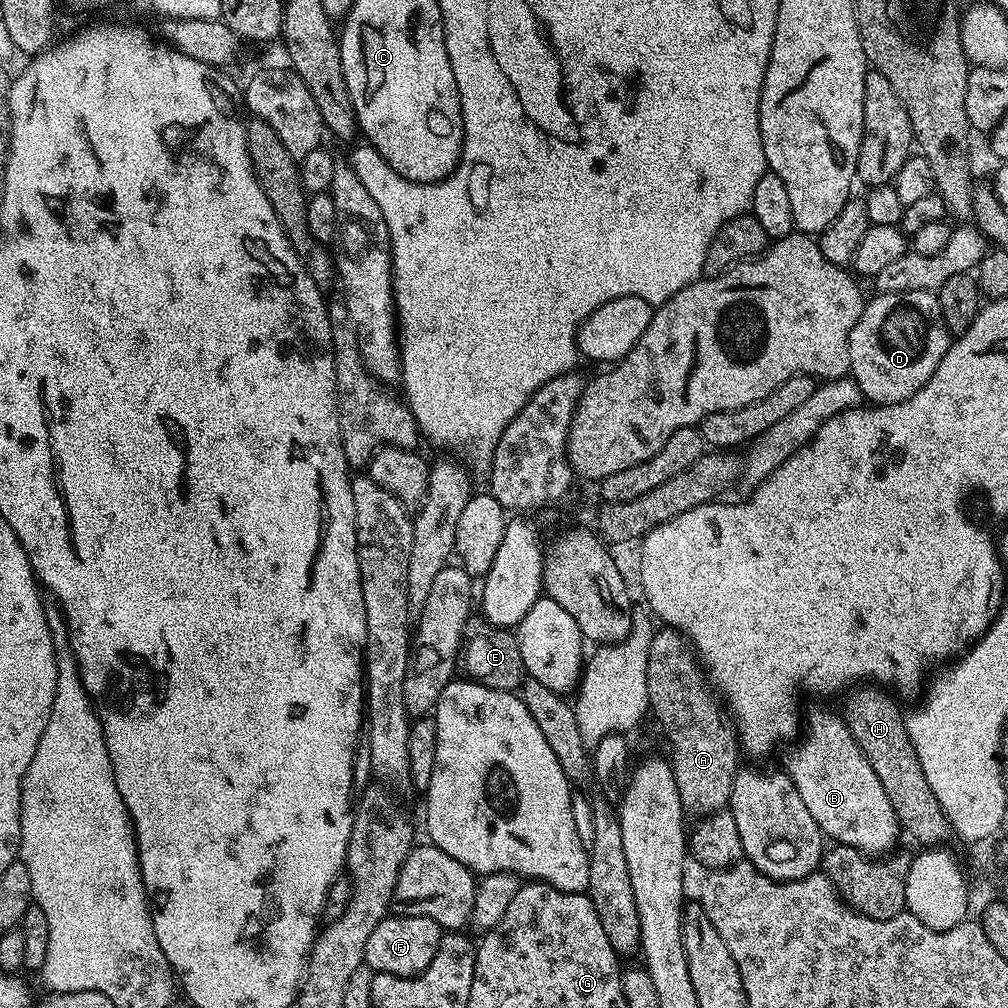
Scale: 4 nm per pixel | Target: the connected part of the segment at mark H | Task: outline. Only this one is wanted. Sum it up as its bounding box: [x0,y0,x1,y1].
[842,686,950,846]

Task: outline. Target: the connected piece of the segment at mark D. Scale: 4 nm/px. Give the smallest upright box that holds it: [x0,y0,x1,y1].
[850,290,950,405]

